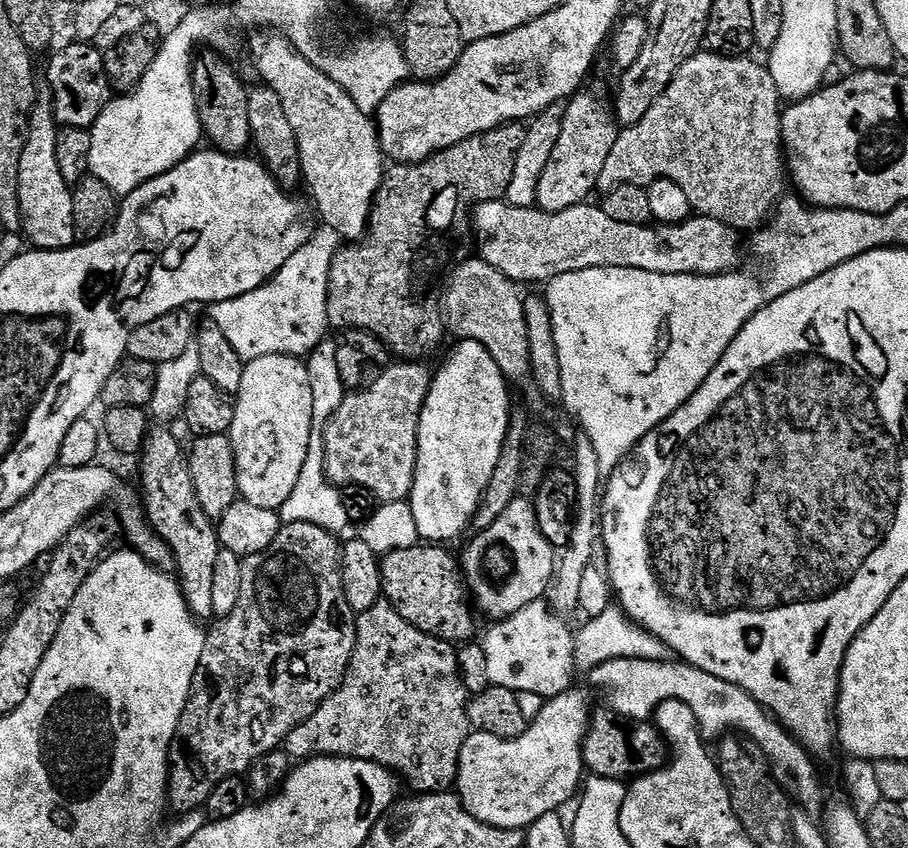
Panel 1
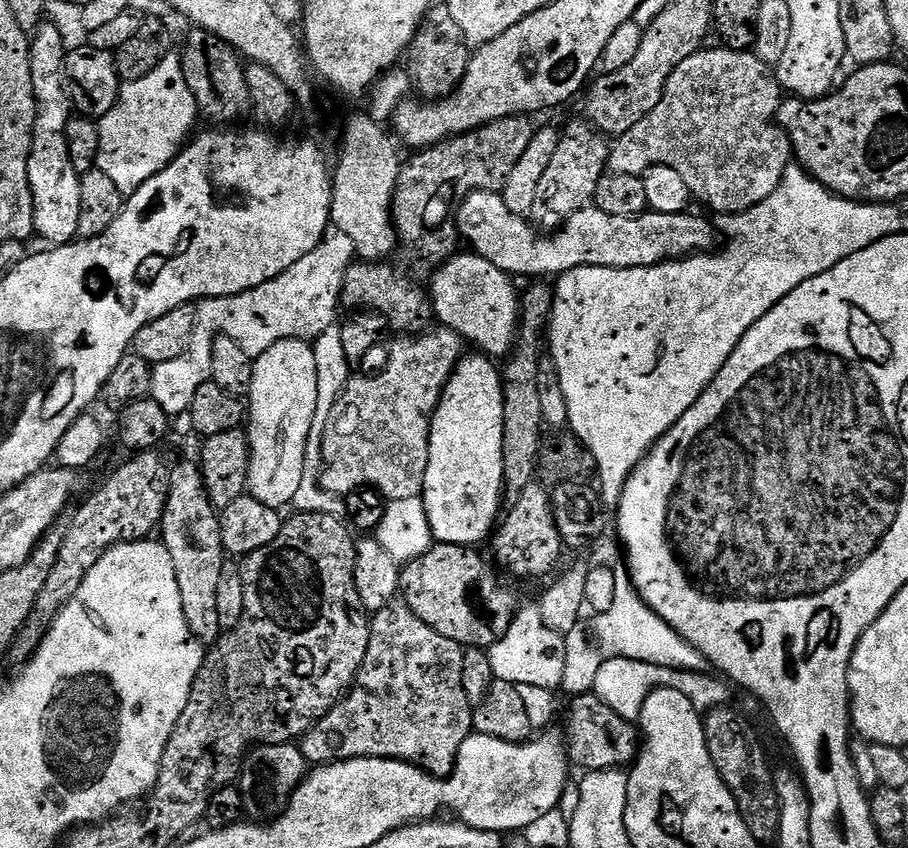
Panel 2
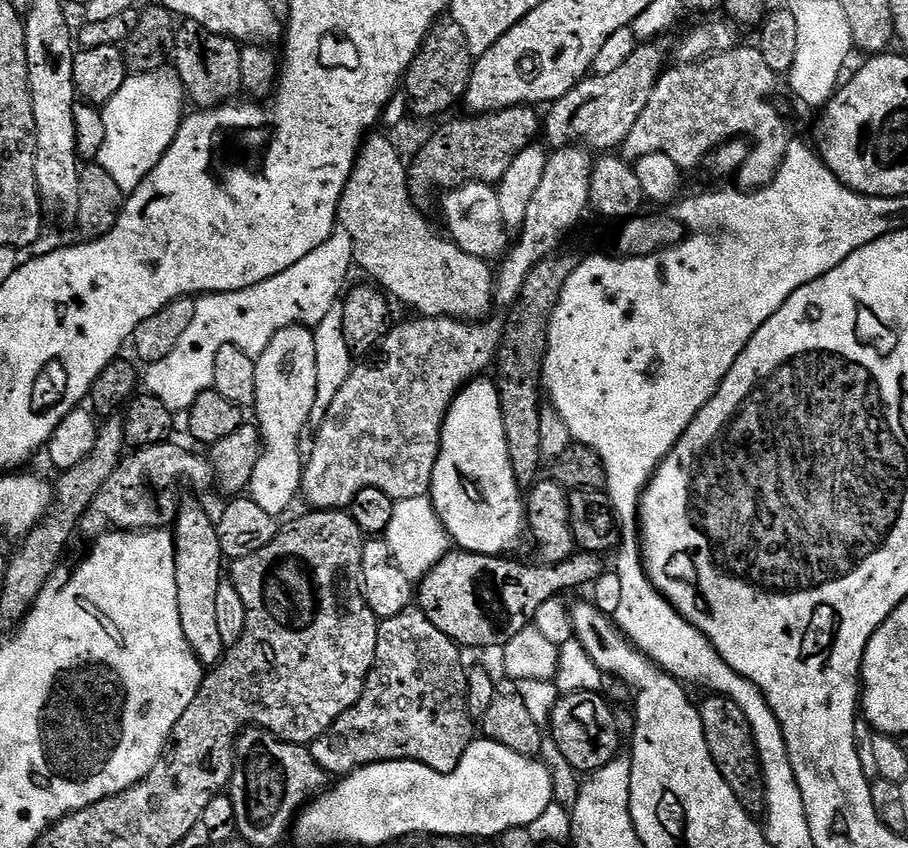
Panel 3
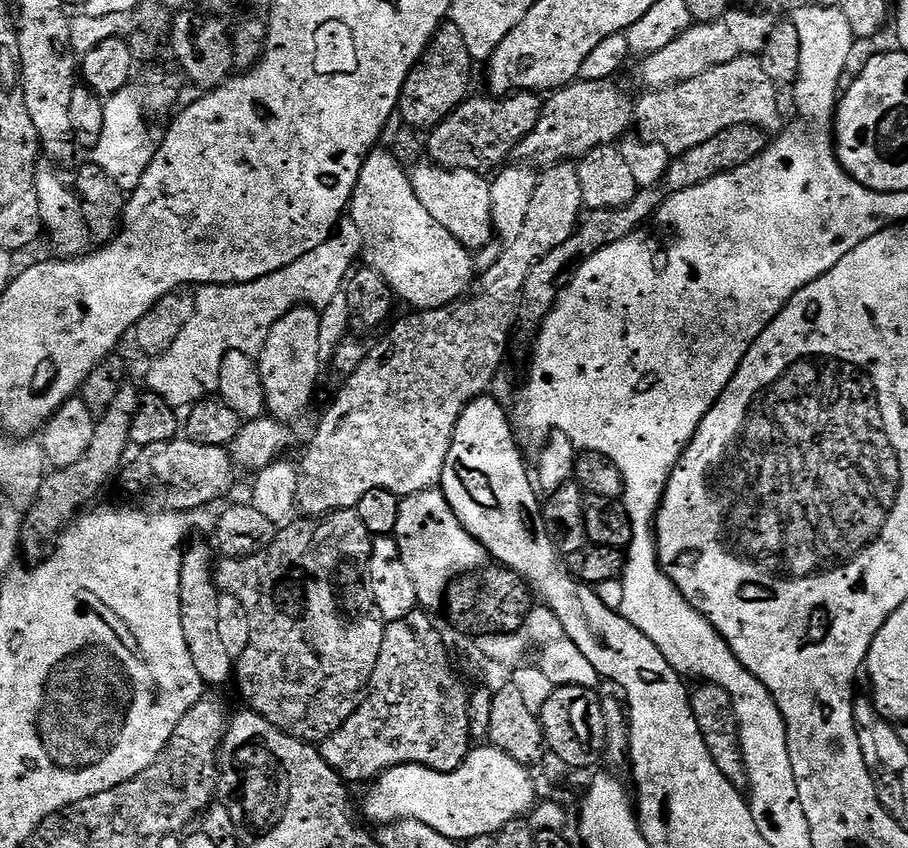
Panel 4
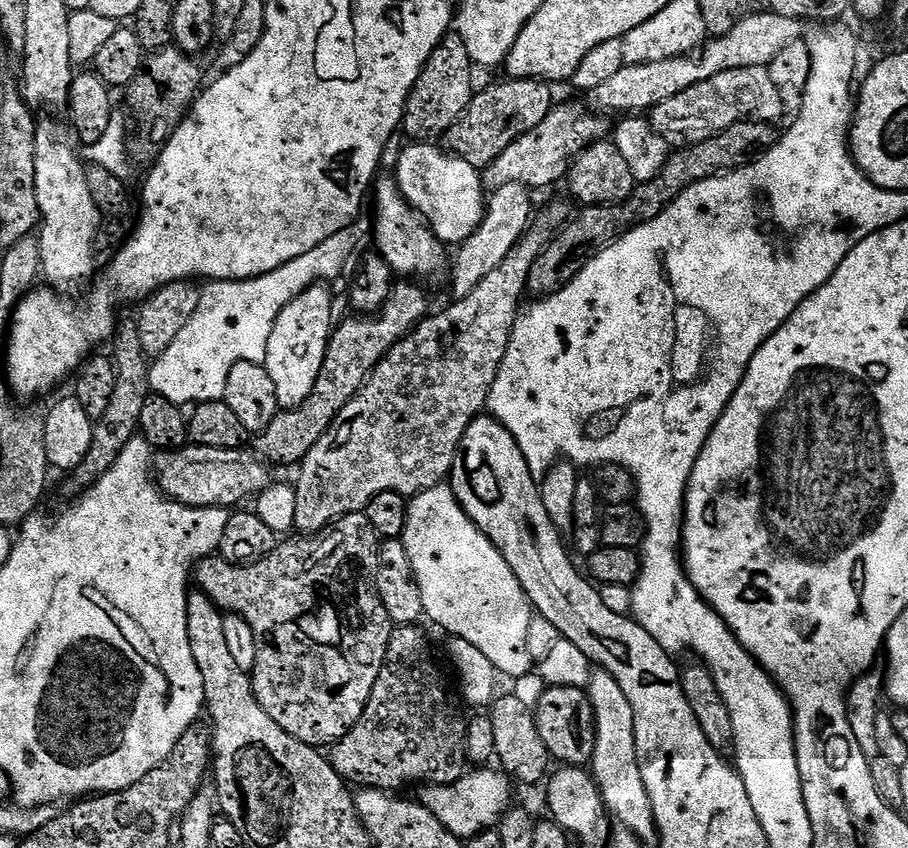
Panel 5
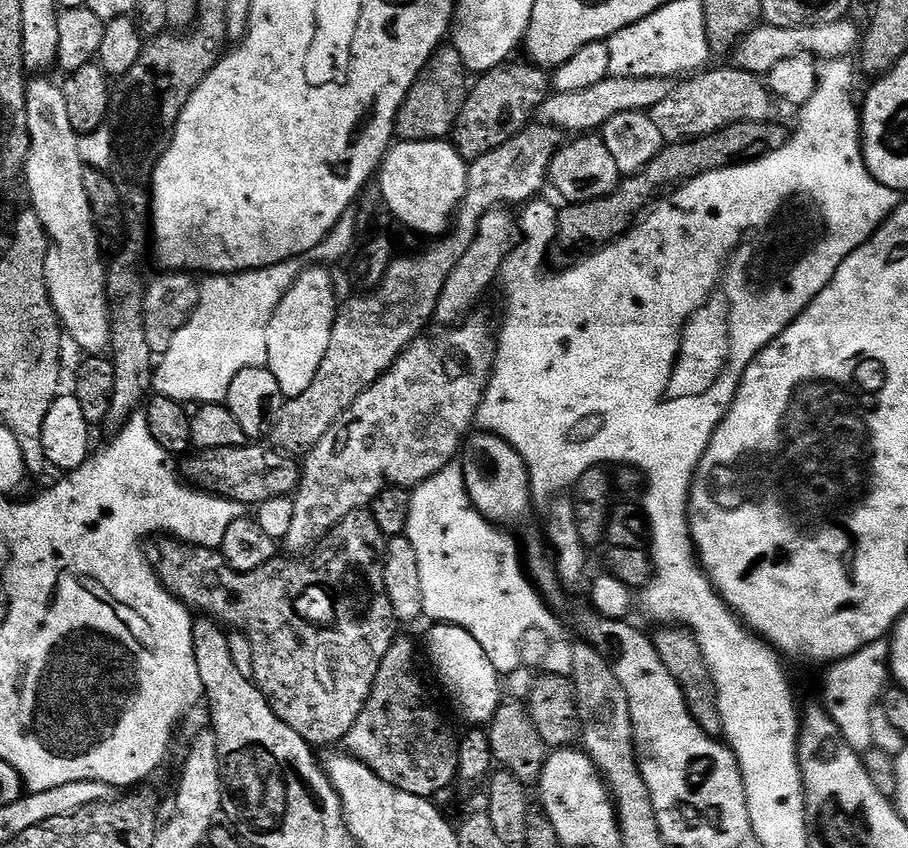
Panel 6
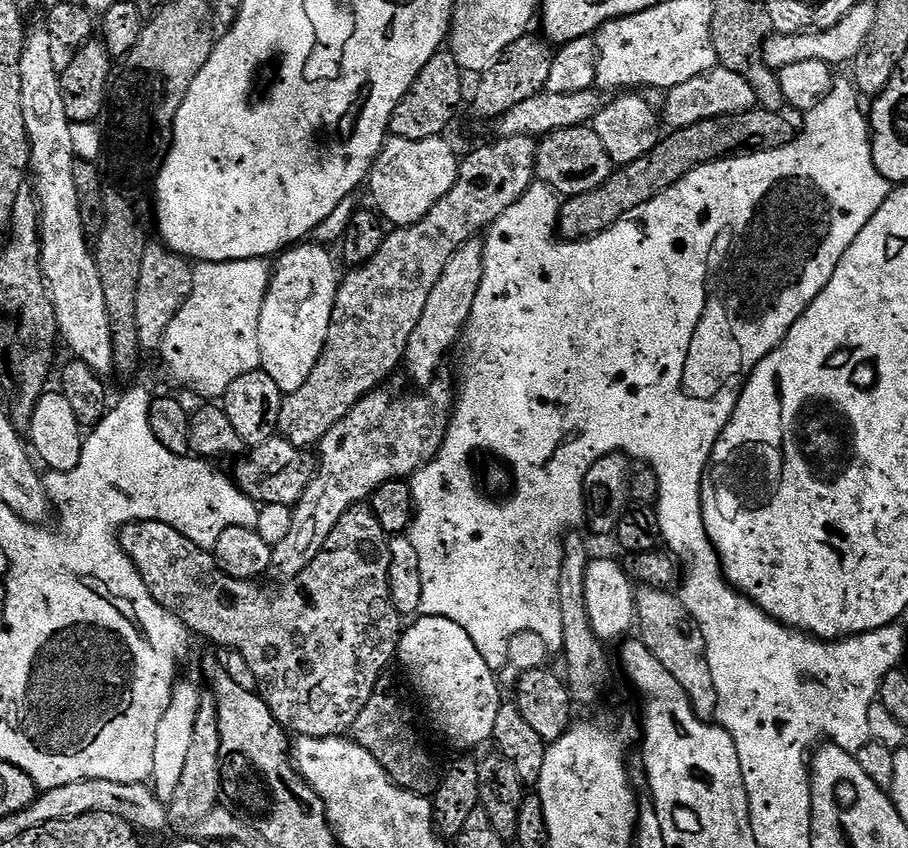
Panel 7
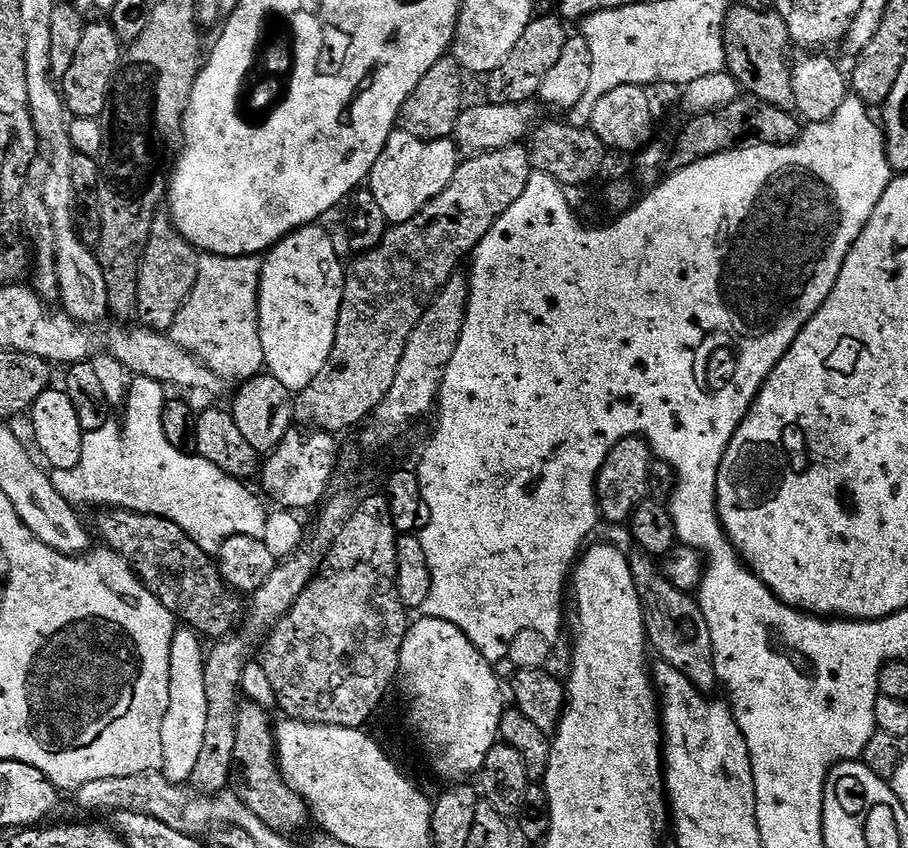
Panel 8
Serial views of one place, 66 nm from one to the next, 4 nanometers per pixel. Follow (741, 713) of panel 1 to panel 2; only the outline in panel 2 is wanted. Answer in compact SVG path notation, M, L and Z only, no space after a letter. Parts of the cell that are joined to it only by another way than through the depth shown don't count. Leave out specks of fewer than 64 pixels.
M621 656L603 659L597 665L597 670L593 693L624 720L639 721L646 698L658 688L678 690L701 714L707 714L713 708L729 703L729 685L715 675L710 676L711 673L708 672L680 671L677 668L654 666L652 663L638 662L636 659Z

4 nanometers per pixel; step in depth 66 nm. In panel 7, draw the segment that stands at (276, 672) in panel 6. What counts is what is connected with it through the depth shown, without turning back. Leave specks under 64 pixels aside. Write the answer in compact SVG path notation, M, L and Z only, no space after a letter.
M361 502L352 505L342 514L342 518L334 526L330 538L324 544L324 548L314 558L305 572L299 575L285 579L281 588L263 588L260 582L256 580L239 580L230 574L226 574L220 568L215 555L207 548L200 548L195 545L190 538L184 537L181 532L174 530L166 522L157 520L136 520L132 524L126 524L120 529L120 545L124 547L124 552L131 557L136 569L142 574L142 578L148 583L152 597L166 610L176 613L180 621L189 633L200 636L216 636L220 644L229 644L229 649L241 652L242 655L250 658L250 667L252 673L256 675L256 683L264 700L272 707L274 718L289 733L299 736L312 736L314 738L326 738L327 736L344 736L351 729L352 724L362 714L366 702L378 691L376 684L380 680L380 675L388 668L391 660L397 659L400 650L400 634L402 631L402 617L400 611L394 606L392 601L392 591L388 581L388 571L390 570L390 546L388 545L390 537L386 530L382 528L382 522L376 516L371 503Z

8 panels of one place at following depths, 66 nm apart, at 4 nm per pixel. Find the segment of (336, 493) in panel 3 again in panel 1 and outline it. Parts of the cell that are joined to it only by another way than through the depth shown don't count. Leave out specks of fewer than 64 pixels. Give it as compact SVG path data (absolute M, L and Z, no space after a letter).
M392 362L380 377L344 397L325 428L325 470L332 484L366 486L380 502L407 501L412 494L418 462L418 426L426 394L432 385L433 369L424 362Z

